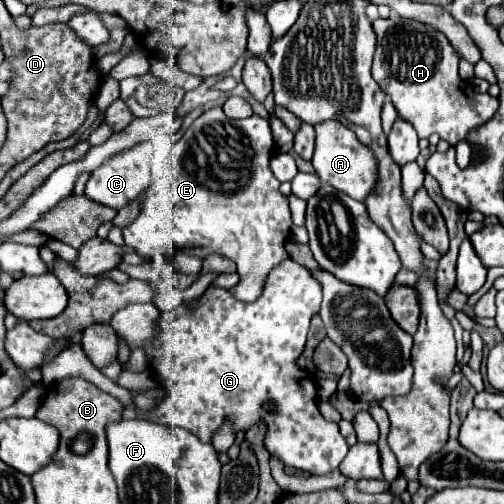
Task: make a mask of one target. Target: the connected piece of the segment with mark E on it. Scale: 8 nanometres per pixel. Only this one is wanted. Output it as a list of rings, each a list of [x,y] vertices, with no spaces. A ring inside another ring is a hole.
[[[214,107],[214,109],[206,111],[206,113],[202,113],[202,115],[190,125],[190,129],[184,133],[184,137],[174,143],[174,149],[170,151],[170,157],[168,157],[170,163],[166,165],[164,175],[154,177],[154,181],[152,181],[150,187],[146,189],[144,199],[142,199],[142,211],[140,211],[140,215],[136,217],[136,221],[134,221],[132,225],[128,225],[126,229],[122,229],[124,243],[130,245],[130,247],[134,247],[136,253],[142,255],[146,261],[156,261],[156,259],[162,259],[162,257],[170,257],[176,249],[188,249],[190,245],[192,245],[192,253],[194,253],[196,257],[200,257],[200,259],[204,259],[204,257],[210,255],[210,253],[222,255],[222,257],[226,257],[226,259],[232,259],[232,261],[238,265],[240,283],[238,283],[236,287],[229,289],[230,293],[241,301],[254,301],[254,299],[260,295],[260,291],[262,291],[262,287],[264,287],[264,279],[266,279],[266,275],[270,273],[270,269],[276,267],[278,263],[282,263],[284,259],[288,259],[288,255],[286,255],[286,251],[284,251],[284,239],[288,237],[290,227],[292,227],[290,209],[288,209],[288,199],[280,193],[280,183],[274,179],[274,175],[270,173],[270,167],[268,167],[268,161],[270,161],[272,153],[274,153],[274,137],[272,137],[272,131],[270,131],[268,121],[264,121],[262,117],[252,115],[252,117],[246,117],[246,119],[230,119],[230,117],[224,115],[224,111],[222,111],[220,107]],[[210,153],[216,155],[216,159],[214,159],[212,165],[208,163],[208,155],[210,155]]]

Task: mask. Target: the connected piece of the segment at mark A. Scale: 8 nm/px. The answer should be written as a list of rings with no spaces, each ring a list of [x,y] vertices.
[[[326,121],[316,125],[316,151],[314,151],[312,165],[324,183],[332,185],[338,191],[344,191],[346,195],[350,195],[360,203],[366,201],[366,197],[374,191],[378,183],[376,157],[366,145],[362,145],[356,139],[354,131],[350,131],[340,121]]]

